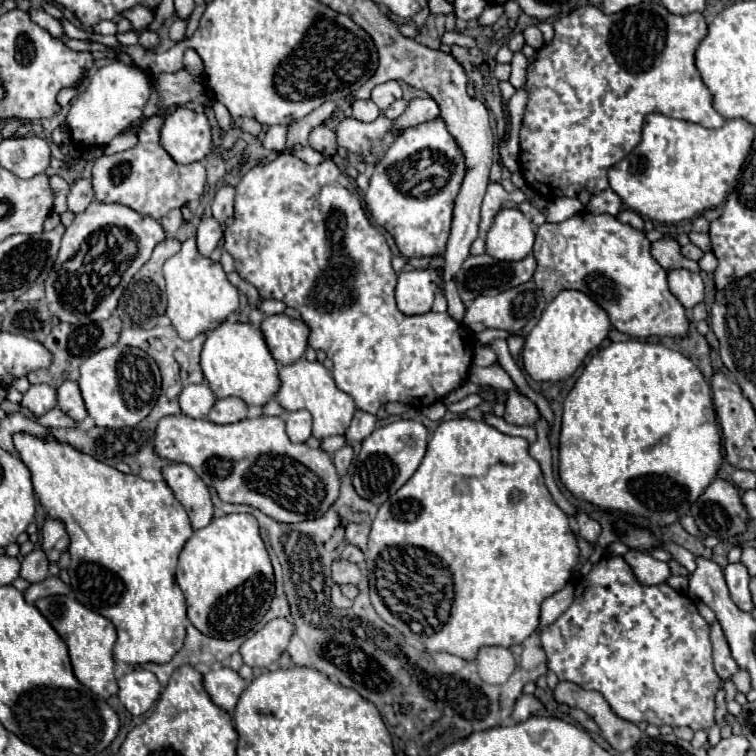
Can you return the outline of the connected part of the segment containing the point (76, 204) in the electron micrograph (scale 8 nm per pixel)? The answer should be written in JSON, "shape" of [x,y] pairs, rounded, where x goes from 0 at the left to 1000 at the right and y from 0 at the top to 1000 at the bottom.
{"shape":[[[102,238],[102,241],[97,241],[89,267],[91,267],[91,278],[94,278],[97,283],[110,280],[110,278],[123,267],[120,238]]]}

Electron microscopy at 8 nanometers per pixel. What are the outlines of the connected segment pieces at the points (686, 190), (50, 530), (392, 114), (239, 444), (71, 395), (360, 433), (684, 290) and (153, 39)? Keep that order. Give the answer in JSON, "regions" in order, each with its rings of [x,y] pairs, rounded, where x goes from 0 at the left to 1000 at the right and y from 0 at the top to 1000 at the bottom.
{"regions":[[[[861,151],[853,159],[851,183],[840,198],[808,220],[806,243],[824,270],[853,288],[874,296],[914,291],[951,272],[974,246],[996,183],[996,164],[980,156],[938,172],[917,161]]],[[[62,683],[54,696],[54,725],[62,735],[62,741],[75,743],[78,735],[89,728],[91,709],[86,704],[86,696],[81,688]]],[[[522,132],[509,148],[507,148],[507,153],[512,153],[512,156],[517,156],[517,159],[522,159],[522,156],[528,156],[536,146],[538,146],[538,140],[541,140],[541,135],[538,132]]],[[[242,548],[218,550],[208,558],[202,595],[210,606],[253,616],[274,643],[287,648],[287,656],[295,664],[335,669],[374,693],[425,685],[448,659],[448,627],[435,601],[427,601],[425,593],[414,595],[406,587],[388,587],[377,571],[374,553],[345,548],[340,553],[324,553],[311,561],[282,561],[271,553],[258,556]]],[[[83,505],[83,511],[75,513],[75,532],[78,532],[78,540],[99,558],[107,558],[115,553],[115,540],[107,526],[102,505]]],[[[472,542],[470,550],[467,550],[467,558],[462,563],[462,569],[456,571],[456,579],[459,579],[459,587],[464,590],[467,585],[478,585],[483,582],[499,563],[499,553],[493,548],[485,548],[485,545],[478,545]]],[[[888,357],[882,362],[882,368],[885,368],[885,381],[888,381],[890,392],[909,410],[914,410],[917,405],[922,405],[933,397],[933,376],[925,362],[911,360],[911,357]]],[[[187,40],[187,42],[184,42],[184,58],[189,58],[192,63],[210,63],[210,61],[213,61],[213,50],[210,50],[208,42]]]]}

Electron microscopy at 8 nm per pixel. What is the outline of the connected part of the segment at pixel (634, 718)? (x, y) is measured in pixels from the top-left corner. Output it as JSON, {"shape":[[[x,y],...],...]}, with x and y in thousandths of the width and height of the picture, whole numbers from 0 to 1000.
{"shape":[[[800,735],[787,746],[761,783],[771,783],[771,796],[761,794],[716,839],[724,881],[742,902],[750,899],[774,913],[795,915],[816,947],[840,958],[853,952],[866,960],[911,960],[917,966],[935,966],[946,958],[946,918],[954,897],[943,886],[938,825],[927,817],[914,791],[898,786],[885,772],[845,772],[819,735]]]}

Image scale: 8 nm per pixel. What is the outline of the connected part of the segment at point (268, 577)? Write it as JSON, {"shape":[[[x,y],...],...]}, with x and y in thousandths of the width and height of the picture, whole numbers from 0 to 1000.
{"shape":[[[300,680],[295,685],[282,685],[271,698],[258,701],[237,735],[234,772],[239,775],[247,794],[247,815],[263,836],[295,847],[332,839],[356,807],[358,791],[364,786],[361,749],[353,725],[343,709],[340,688],[332,680]]]}

